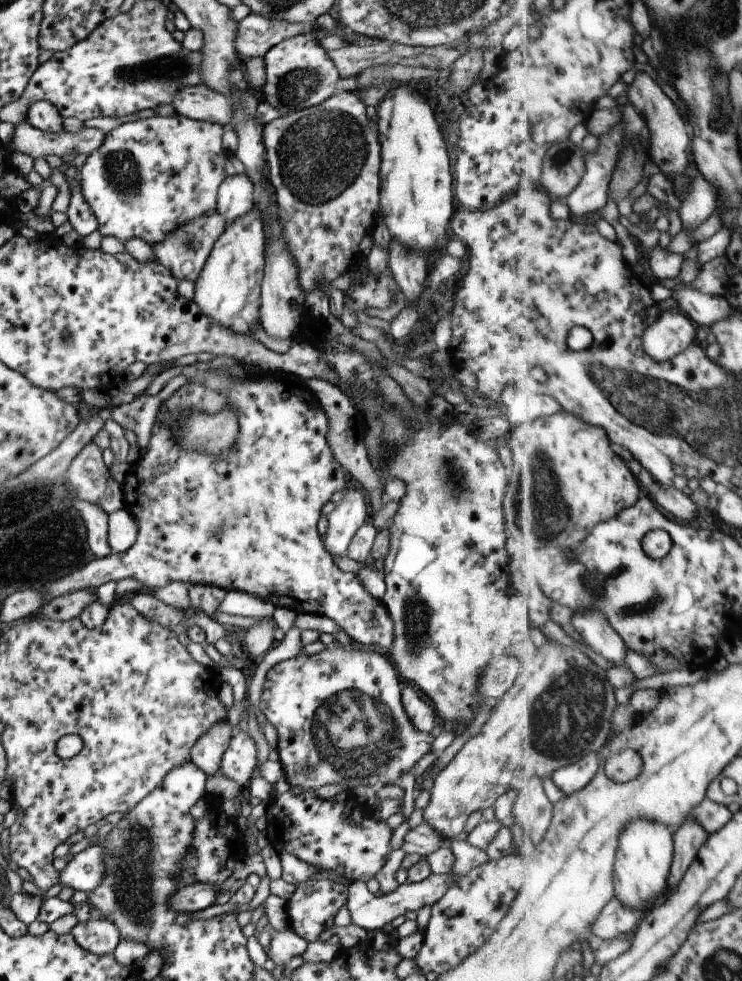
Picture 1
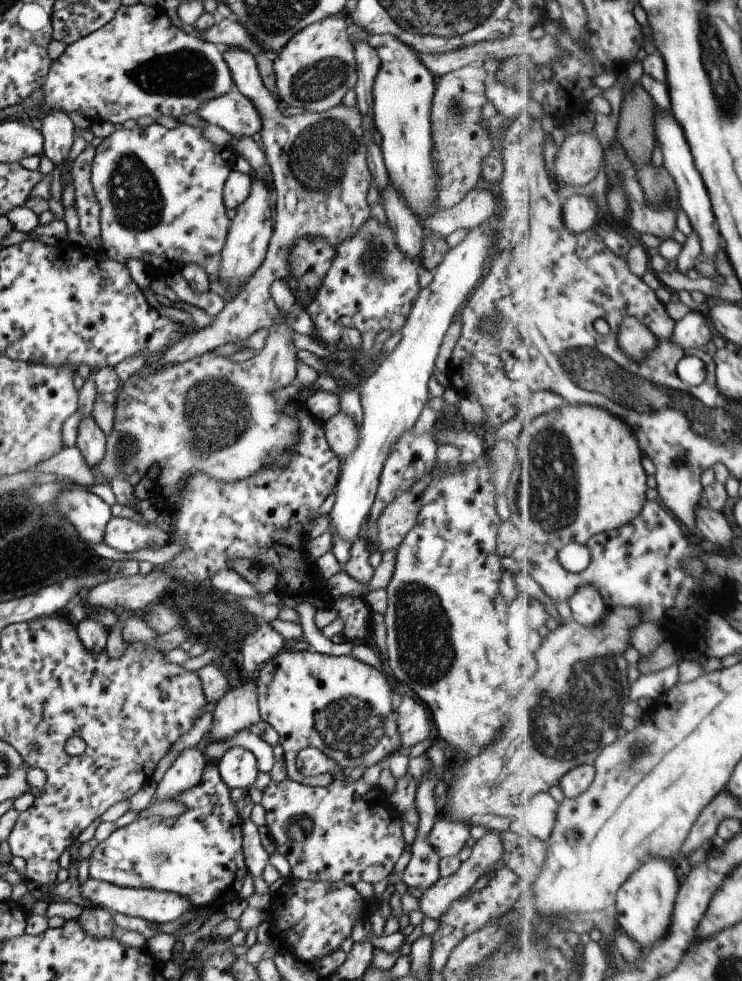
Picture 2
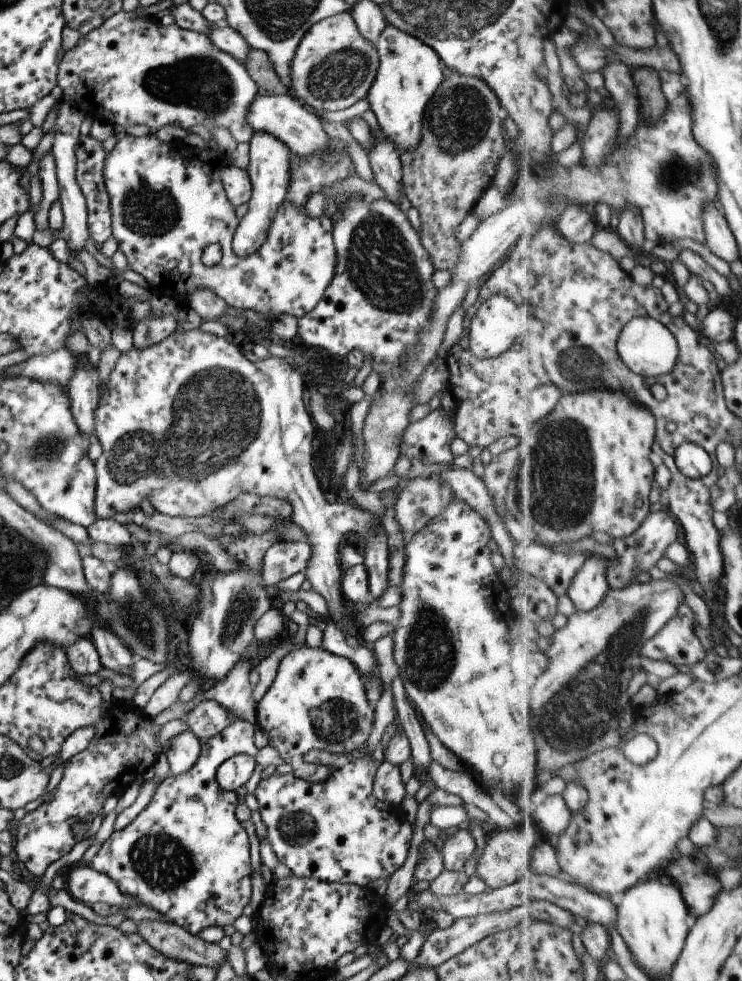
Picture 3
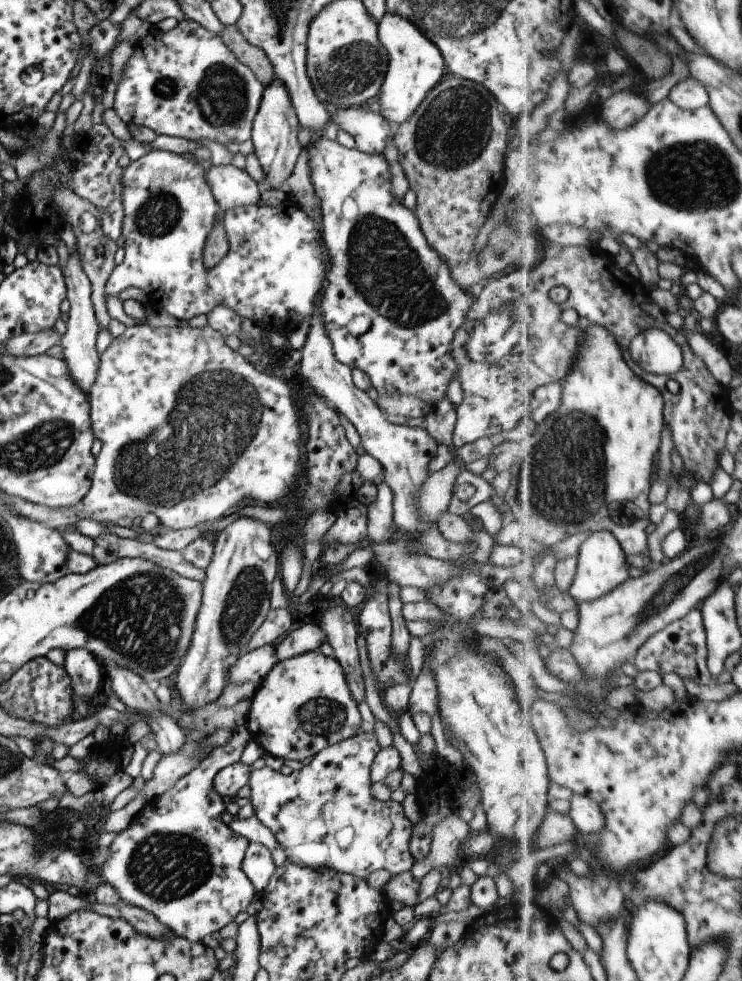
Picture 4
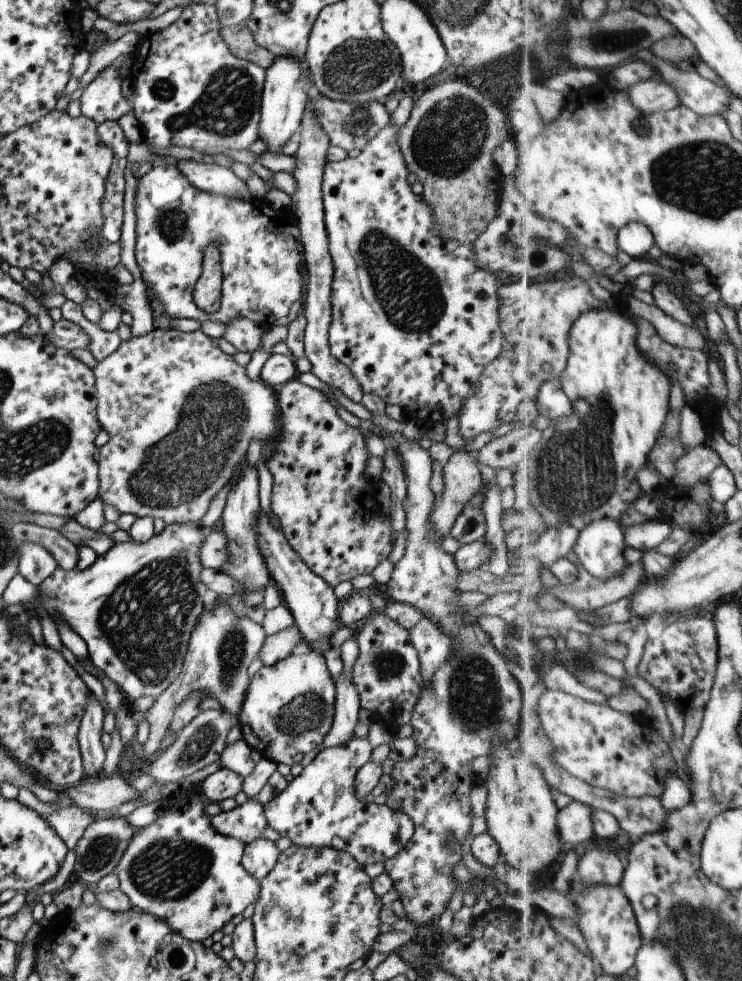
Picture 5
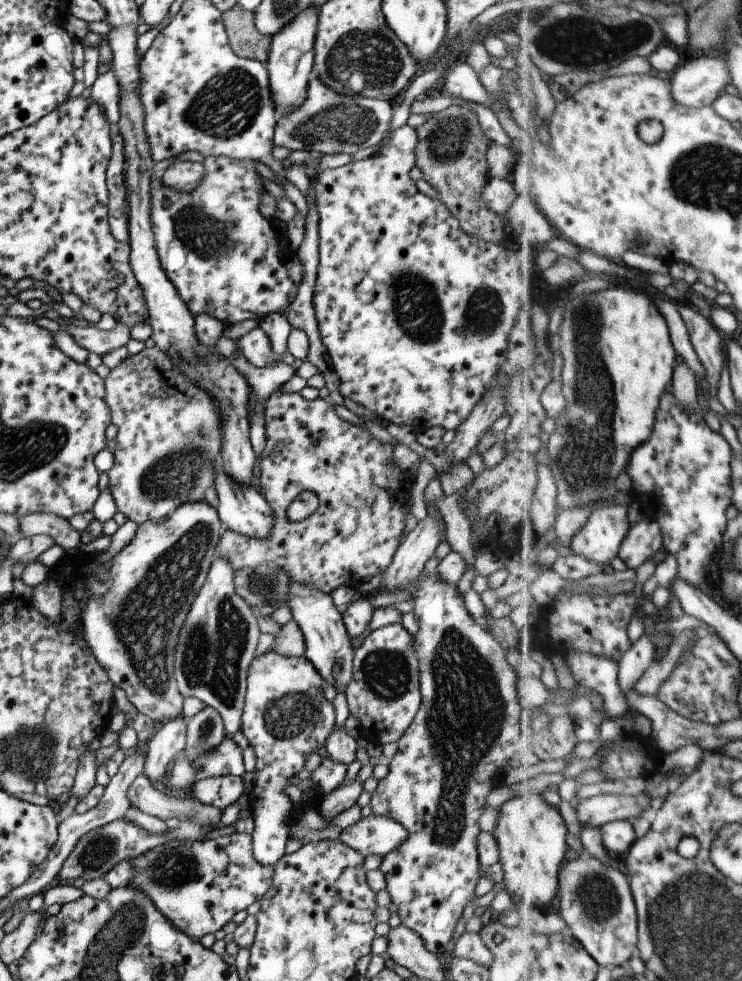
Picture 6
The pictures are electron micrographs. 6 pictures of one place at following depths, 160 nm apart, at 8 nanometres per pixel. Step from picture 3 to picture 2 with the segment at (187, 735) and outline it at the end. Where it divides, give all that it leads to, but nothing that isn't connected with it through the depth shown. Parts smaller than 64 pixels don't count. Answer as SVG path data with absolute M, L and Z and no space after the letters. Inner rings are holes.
M197 746L183 749L156 786L157 803L174 800L180 792L196 785L203 767L204 754Z

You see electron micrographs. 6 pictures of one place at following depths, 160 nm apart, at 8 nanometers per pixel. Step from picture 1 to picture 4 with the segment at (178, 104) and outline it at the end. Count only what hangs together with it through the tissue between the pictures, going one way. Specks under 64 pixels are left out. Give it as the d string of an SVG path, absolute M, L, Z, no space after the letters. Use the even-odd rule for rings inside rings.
M326 137L319 139L311 138L303 149L306 150L308 156L308 171L310 181L314 188L314 193L318 196L318 206L320 210L320 234L324 248L327 249L326 254L329 262L327 272L324 274L324 295L320 304L322 312L322 323L324 324L327 336L329 337L333 354L335 358L347 365L350 369L359 369L369 377L371 386L375 389L379 397L388 397L389 395L413 395L415 398L421 399L435 406L436 403L446 398L445 389L452 378L456 378L458 364L456 360L449 354L450 342L452 341L455 330L457 330L464 322L468 313L472 300L475 296L469 296L466 289L461 288L451 277L448 264L443 257L438 255L425 240L421 229L419 228L414 211L407 209L401 203L401 200L395 199L391 193L391 183L389 183L389 164L381 153L364 153L355 147L346 149L340 146L337 141L328 140ZM358 314L365 314L371 319L370 326L361 336L352 336L347 331L347 322Z

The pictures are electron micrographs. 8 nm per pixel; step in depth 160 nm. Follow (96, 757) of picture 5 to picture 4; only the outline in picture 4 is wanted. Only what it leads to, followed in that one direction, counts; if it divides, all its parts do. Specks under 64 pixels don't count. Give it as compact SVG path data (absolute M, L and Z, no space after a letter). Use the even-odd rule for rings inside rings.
M84 648L64 651L62 667L69 675L72 692L80 699L89 699L89 703L100 692L98 682L101 666Z

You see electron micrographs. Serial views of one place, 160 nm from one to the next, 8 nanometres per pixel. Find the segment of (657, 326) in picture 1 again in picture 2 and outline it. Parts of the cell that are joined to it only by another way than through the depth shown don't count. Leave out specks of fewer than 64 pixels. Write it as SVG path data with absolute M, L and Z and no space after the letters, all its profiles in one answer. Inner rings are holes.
M689 312L677 322L673 340L683 348L701 349L713 340L707 316L703 316L701 312Z

